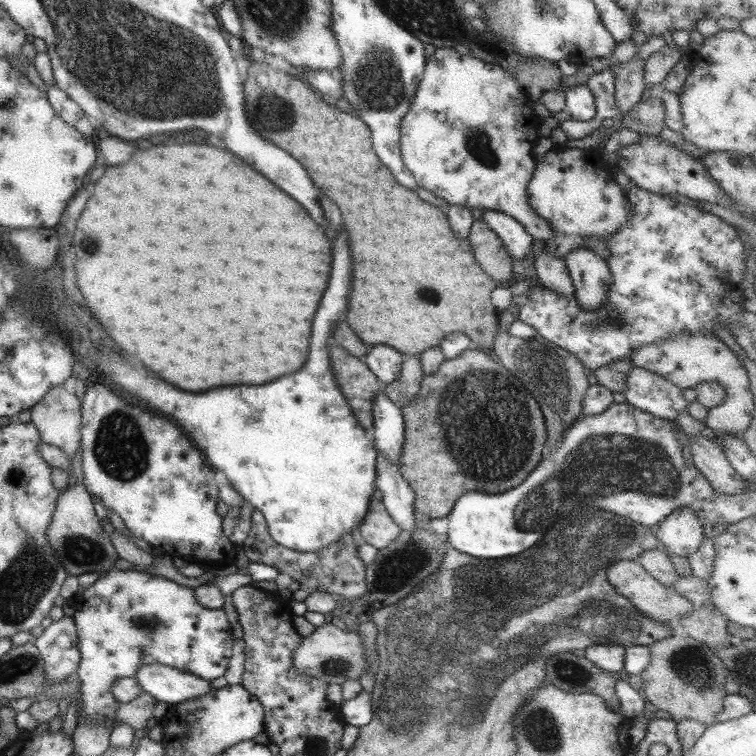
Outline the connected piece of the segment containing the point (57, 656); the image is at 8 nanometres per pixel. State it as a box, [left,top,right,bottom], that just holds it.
[32,616,81,681]

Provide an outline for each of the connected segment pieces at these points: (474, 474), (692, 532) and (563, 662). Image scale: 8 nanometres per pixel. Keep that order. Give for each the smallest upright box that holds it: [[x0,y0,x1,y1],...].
[[399,349,548,520],[654,507,704,559],[548,651,621,711]]

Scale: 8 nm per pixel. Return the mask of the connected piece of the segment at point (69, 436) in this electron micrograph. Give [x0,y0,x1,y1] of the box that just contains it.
[30,387,82,459]

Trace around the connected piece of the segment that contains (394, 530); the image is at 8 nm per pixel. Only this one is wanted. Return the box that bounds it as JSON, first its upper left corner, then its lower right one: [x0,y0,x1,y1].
[359,488,402,550]

